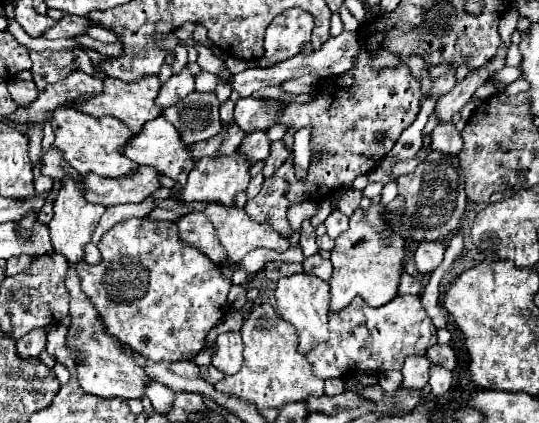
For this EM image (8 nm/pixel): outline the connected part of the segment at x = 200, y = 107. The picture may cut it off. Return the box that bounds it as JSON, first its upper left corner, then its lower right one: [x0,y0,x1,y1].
[162,91,222,145]

